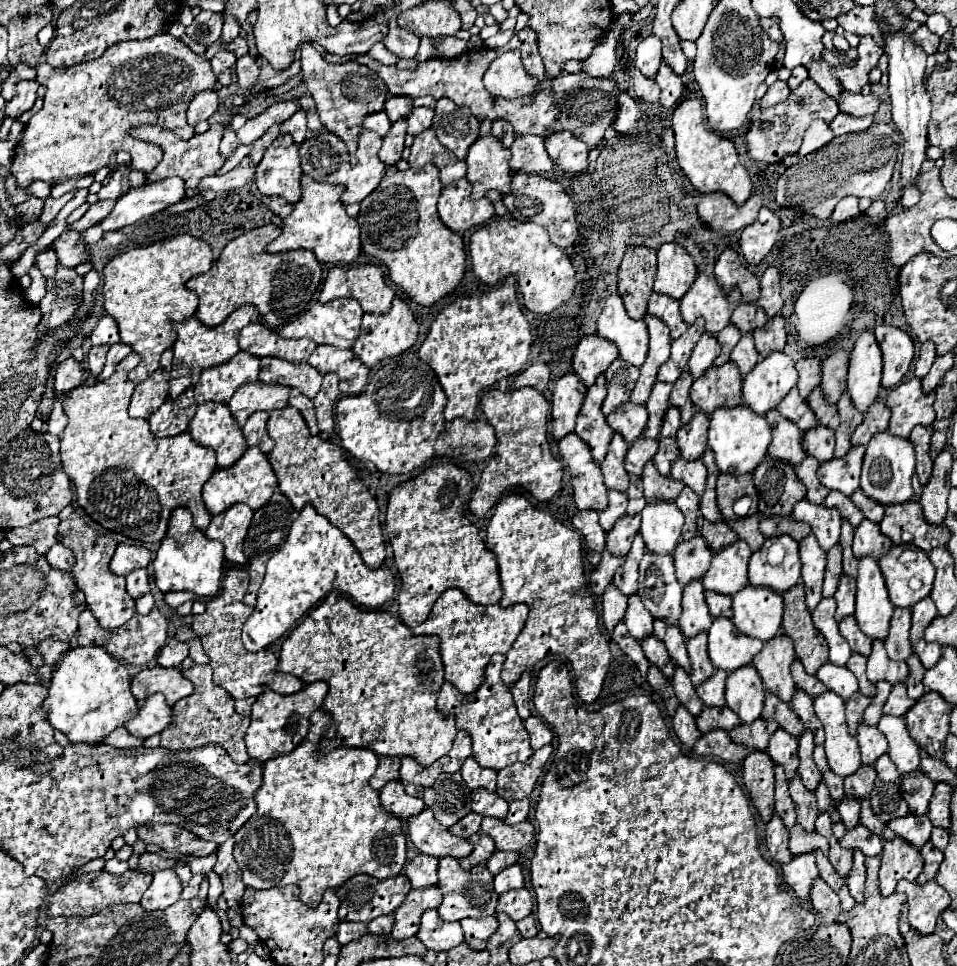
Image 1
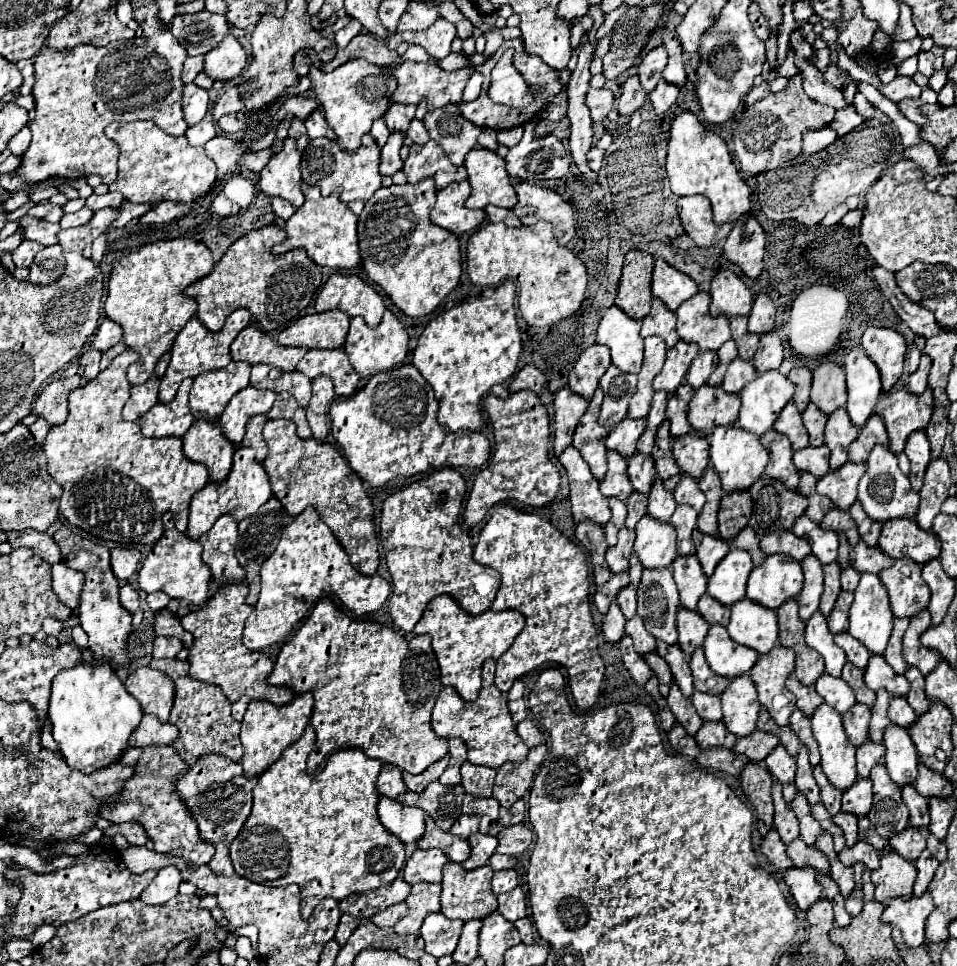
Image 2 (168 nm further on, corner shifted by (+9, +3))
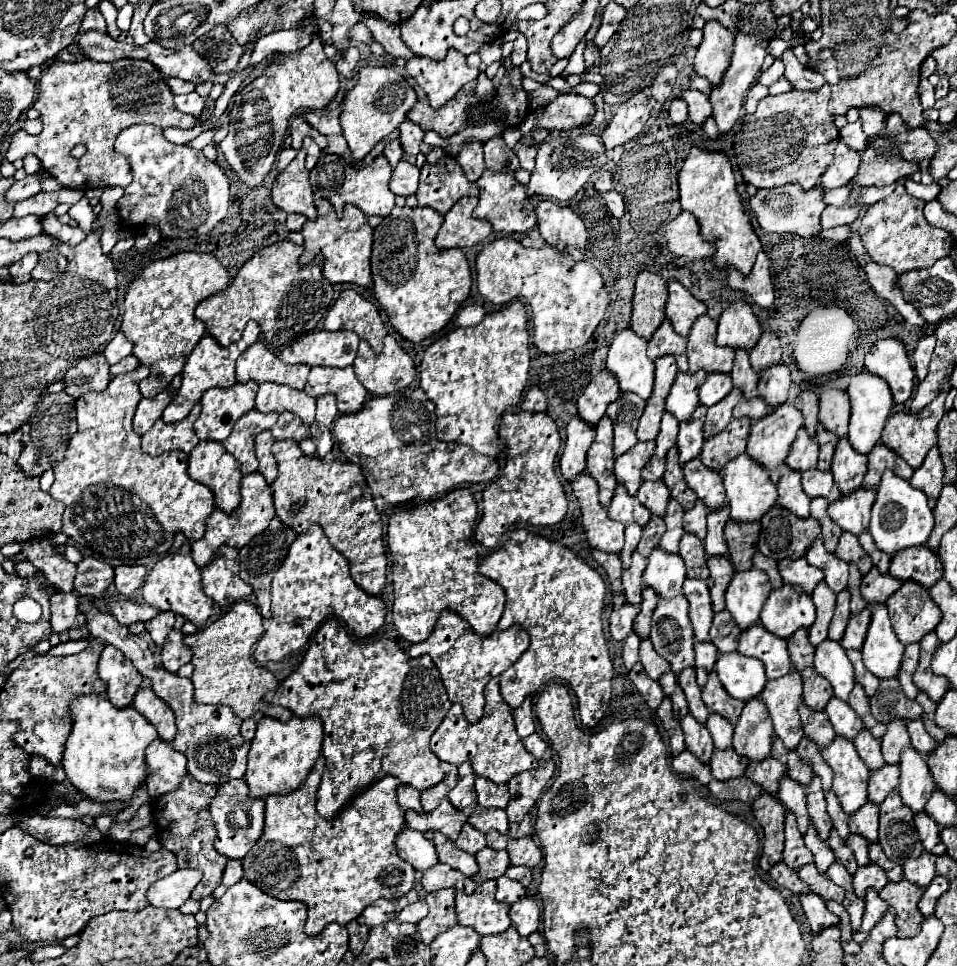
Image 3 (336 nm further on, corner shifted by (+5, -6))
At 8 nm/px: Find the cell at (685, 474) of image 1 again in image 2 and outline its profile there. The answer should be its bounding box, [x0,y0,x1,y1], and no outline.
[673,474,705,510]

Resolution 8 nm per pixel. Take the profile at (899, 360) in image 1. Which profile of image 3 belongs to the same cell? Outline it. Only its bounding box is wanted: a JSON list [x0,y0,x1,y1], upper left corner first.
[865,339,915,403]

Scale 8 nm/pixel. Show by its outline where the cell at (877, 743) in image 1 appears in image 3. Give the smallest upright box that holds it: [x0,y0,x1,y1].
[869,765,899,805]

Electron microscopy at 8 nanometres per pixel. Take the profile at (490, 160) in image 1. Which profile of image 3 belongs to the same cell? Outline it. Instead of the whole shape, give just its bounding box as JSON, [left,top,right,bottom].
[473,169,537,235]

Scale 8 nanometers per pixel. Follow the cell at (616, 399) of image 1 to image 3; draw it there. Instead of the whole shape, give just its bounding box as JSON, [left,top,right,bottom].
[607,395,645,457]

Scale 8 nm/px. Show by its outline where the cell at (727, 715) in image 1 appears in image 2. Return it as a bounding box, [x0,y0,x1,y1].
[695,720,737,748]

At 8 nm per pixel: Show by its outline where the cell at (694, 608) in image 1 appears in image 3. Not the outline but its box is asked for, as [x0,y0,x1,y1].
[695,641,717,689]

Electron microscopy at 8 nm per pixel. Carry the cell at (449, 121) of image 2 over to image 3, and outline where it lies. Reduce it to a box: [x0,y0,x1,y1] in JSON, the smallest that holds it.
[455,141,487,183]

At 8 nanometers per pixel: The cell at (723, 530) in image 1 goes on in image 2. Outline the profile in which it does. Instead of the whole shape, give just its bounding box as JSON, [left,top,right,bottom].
[693,530,731,576]

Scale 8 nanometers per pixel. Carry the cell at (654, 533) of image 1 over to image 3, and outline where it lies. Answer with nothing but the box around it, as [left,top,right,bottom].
[643,547,687,599]

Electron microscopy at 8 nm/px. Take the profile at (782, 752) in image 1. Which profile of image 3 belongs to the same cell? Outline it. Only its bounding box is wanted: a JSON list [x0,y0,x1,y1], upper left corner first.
[777,777,811,835]

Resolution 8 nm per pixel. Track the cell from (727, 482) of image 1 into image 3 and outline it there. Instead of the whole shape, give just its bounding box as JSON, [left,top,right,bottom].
[725,523,759,571]

